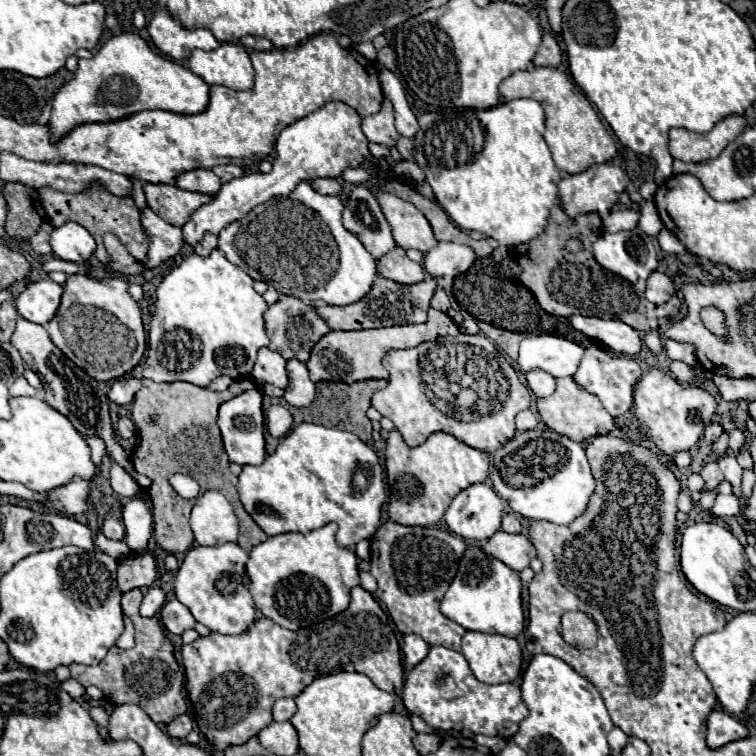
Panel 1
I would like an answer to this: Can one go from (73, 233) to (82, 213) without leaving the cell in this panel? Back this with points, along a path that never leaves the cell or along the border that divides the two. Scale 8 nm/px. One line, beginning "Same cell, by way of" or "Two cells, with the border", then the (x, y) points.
Two cells, with the border (53, 227), (62, 226), (62, 224), (69, 221), (81, 224), (96, 241), (94, 255)

